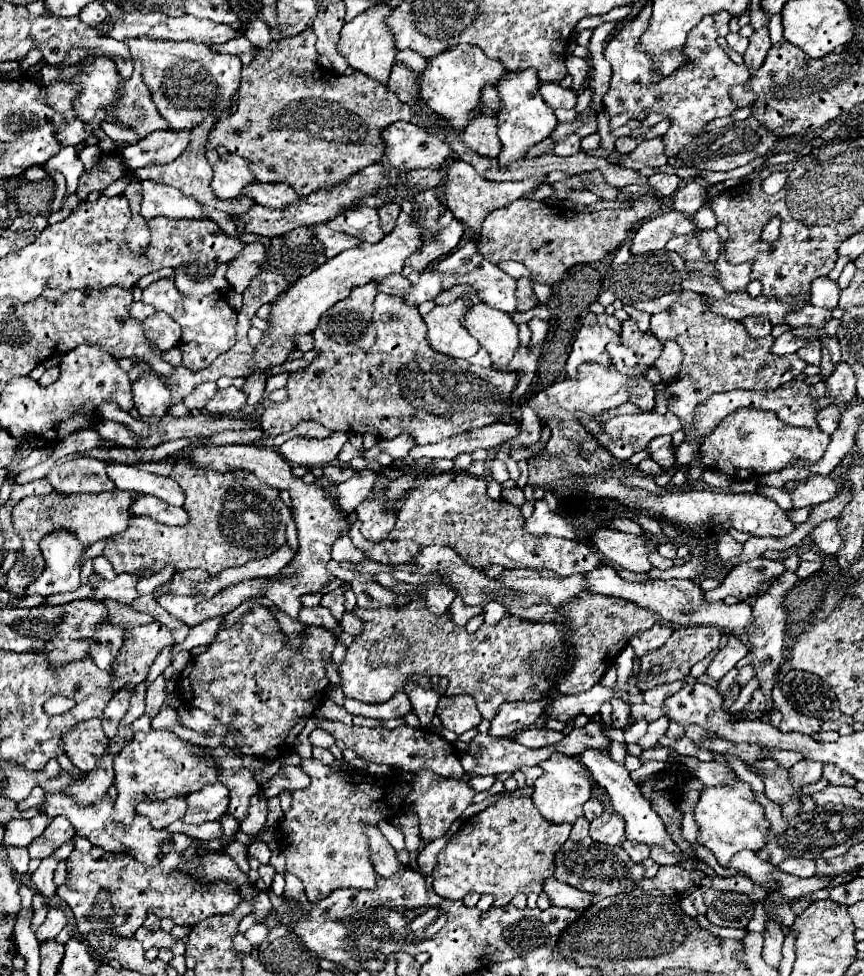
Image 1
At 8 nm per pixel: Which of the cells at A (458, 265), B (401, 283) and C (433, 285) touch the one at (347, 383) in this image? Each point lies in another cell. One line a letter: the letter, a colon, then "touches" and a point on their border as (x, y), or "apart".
A: apart
B: touches (389, 294)
C: touches (407, 303)

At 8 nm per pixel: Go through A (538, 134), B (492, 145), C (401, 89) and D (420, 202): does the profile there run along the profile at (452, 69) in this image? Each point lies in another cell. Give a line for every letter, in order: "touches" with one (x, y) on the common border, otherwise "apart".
A: touches (501, 79)
B: touches (469, 121)
C: touches (418, 85)
D: apart

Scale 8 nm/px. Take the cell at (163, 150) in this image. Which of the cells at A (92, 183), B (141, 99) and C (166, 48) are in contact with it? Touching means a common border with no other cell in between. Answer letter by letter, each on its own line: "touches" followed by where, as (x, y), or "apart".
A: touches (124, 160)
B: touches (155, 131)
C: touches (180, 130)

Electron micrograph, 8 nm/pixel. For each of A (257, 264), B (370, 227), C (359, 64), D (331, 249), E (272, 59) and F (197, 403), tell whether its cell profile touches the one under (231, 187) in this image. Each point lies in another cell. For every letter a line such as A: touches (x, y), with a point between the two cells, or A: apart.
A: apart
B: apart
C: apart
D: apart
E: touches (247, 160)
F: apart

